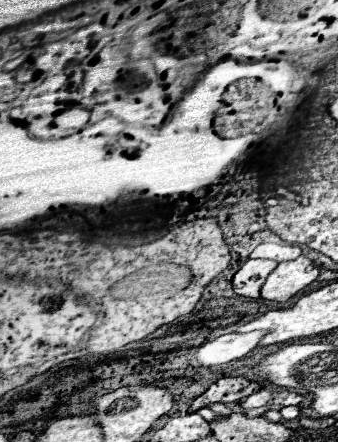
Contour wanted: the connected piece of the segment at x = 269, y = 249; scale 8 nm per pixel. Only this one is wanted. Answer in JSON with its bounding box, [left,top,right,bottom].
[250,243,302,261]

